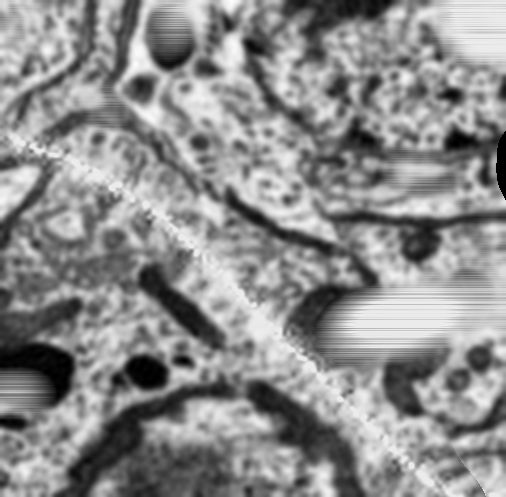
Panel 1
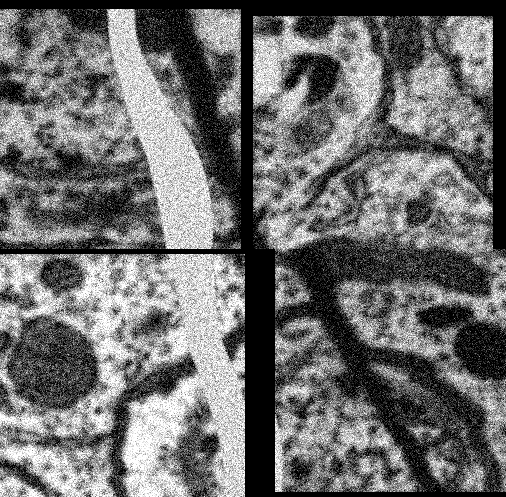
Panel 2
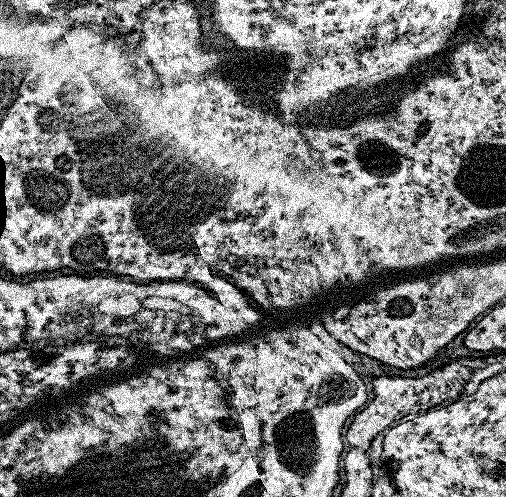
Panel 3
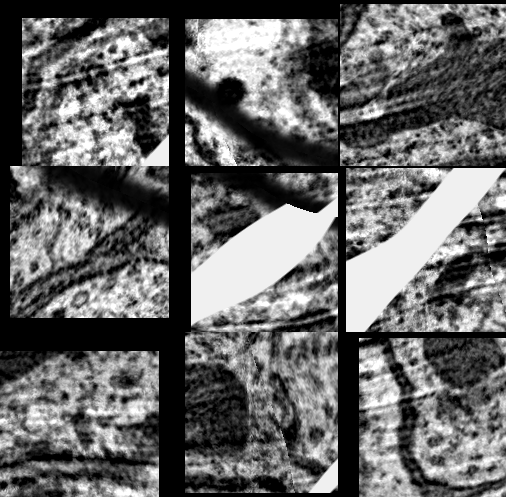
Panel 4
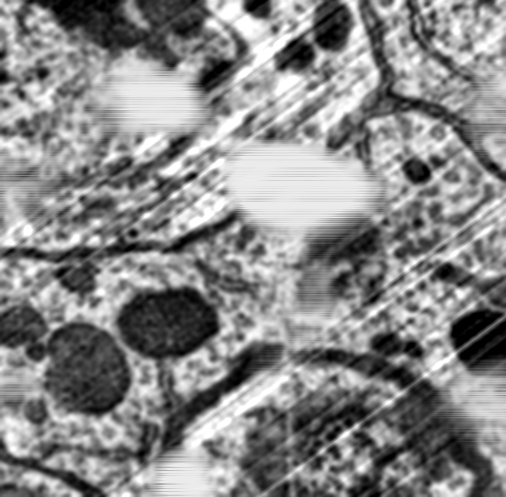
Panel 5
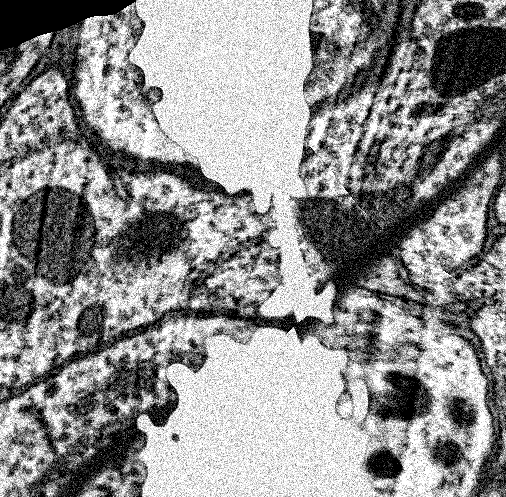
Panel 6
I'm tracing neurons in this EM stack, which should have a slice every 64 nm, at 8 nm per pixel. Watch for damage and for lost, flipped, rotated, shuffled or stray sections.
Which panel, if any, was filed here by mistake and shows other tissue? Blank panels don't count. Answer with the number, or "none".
none

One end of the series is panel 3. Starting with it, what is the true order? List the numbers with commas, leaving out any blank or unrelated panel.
3, 1, 5, 6, 2, 4

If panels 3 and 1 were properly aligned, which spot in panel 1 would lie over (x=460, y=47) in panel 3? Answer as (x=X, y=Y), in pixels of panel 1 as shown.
(x=78, y=492)

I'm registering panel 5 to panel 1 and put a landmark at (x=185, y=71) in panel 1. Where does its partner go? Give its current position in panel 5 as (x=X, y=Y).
(x=311, y=59)

